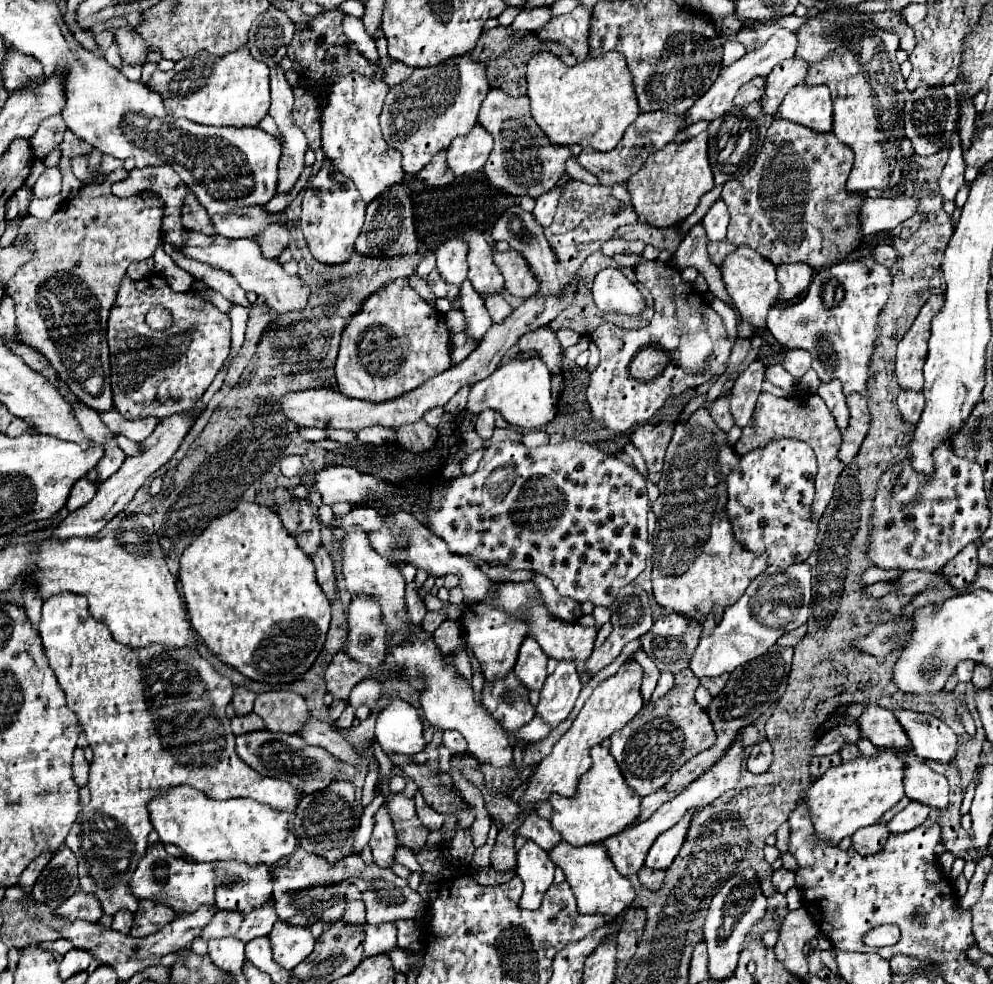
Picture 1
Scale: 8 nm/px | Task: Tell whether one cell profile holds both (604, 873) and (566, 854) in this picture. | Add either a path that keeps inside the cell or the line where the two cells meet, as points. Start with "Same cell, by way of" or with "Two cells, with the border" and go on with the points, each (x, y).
Same cell, by way of (593, 864)

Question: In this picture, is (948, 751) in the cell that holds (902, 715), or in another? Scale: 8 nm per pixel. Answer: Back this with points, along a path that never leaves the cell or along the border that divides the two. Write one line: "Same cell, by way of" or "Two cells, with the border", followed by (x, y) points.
Same cell, by way of (912, 724)

